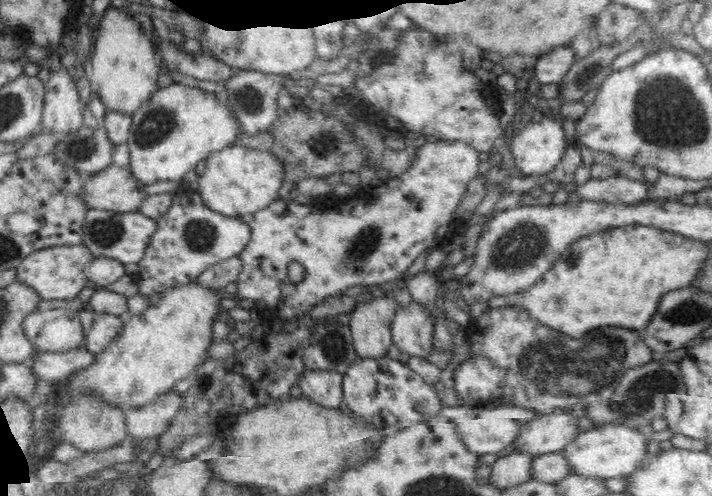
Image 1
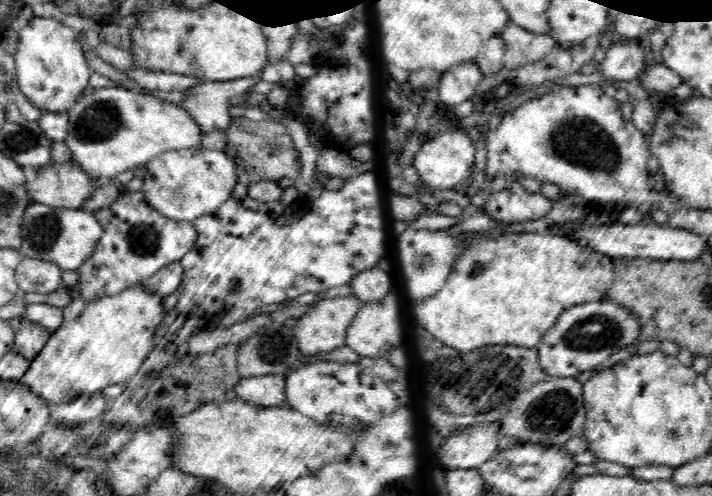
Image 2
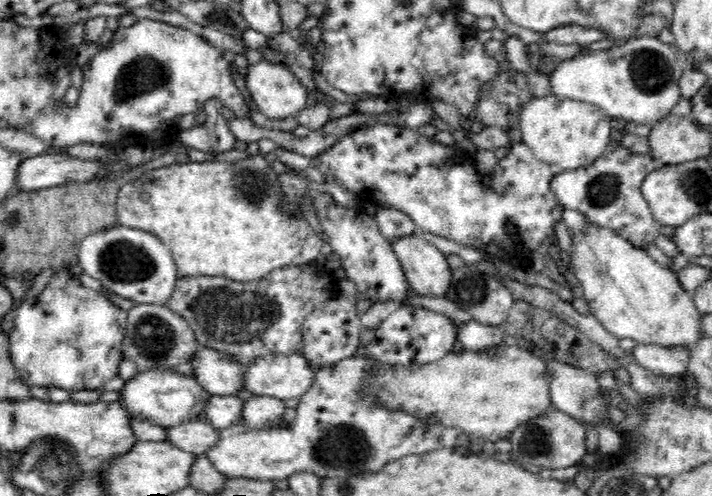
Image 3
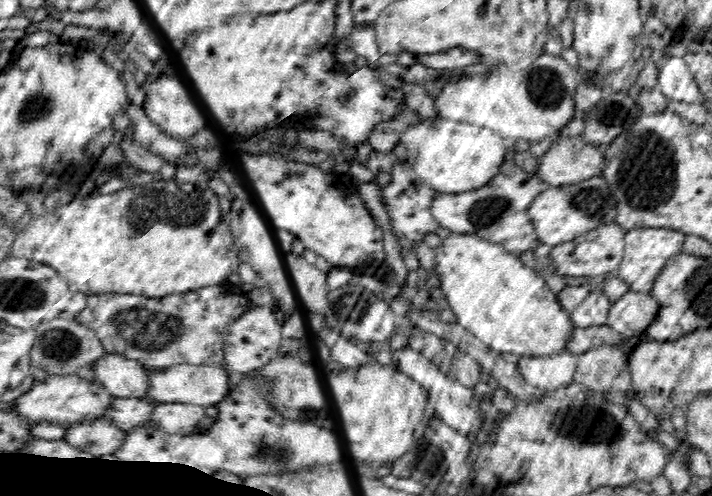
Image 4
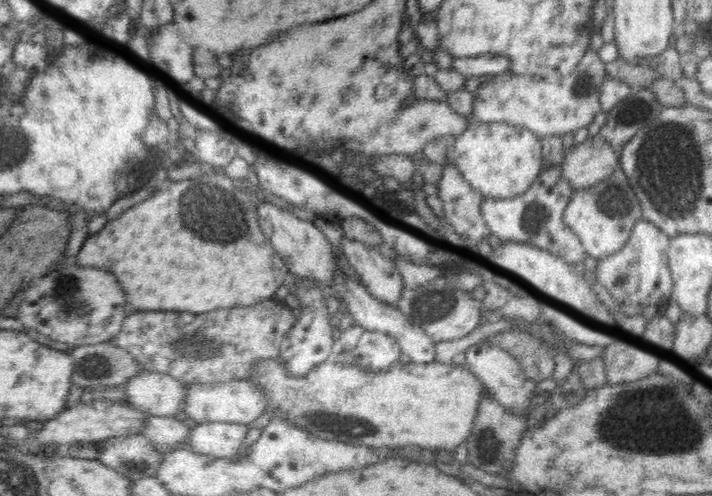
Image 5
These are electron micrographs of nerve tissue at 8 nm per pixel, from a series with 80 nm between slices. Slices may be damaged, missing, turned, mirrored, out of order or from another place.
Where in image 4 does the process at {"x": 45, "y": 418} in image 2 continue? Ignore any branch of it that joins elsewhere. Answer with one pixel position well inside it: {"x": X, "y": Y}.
{"x": 604, "y": 369}

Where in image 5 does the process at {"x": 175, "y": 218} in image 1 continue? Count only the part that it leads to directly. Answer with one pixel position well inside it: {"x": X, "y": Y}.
{"x": 539, "y": 217}

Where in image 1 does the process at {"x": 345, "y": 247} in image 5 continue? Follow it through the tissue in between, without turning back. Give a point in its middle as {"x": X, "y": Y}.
{"x": 370, "y": 330}

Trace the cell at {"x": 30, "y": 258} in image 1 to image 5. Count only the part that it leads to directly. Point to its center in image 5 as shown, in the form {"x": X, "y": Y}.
{"x": 693, "y": 260}

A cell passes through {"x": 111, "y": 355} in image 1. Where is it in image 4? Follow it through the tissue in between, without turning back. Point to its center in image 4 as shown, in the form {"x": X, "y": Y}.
{"x": 501, "y": 302}

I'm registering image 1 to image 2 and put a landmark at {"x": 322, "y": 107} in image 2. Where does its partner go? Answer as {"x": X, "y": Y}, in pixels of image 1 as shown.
{"x": 370, "y": 105}

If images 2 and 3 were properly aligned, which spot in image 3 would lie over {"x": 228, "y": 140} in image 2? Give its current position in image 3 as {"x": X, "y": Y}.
{"x": 533, "y": 89}

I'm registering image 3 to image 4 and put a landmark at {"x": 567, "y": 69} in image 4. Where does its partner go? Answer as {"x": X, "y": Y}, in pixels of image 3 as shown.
{"x": 668, "y": 52}

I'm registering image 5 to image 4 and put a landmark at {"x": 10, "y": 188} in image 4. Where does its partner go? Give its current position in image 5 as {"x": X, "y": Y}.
{"x": 77, "y": 191}

